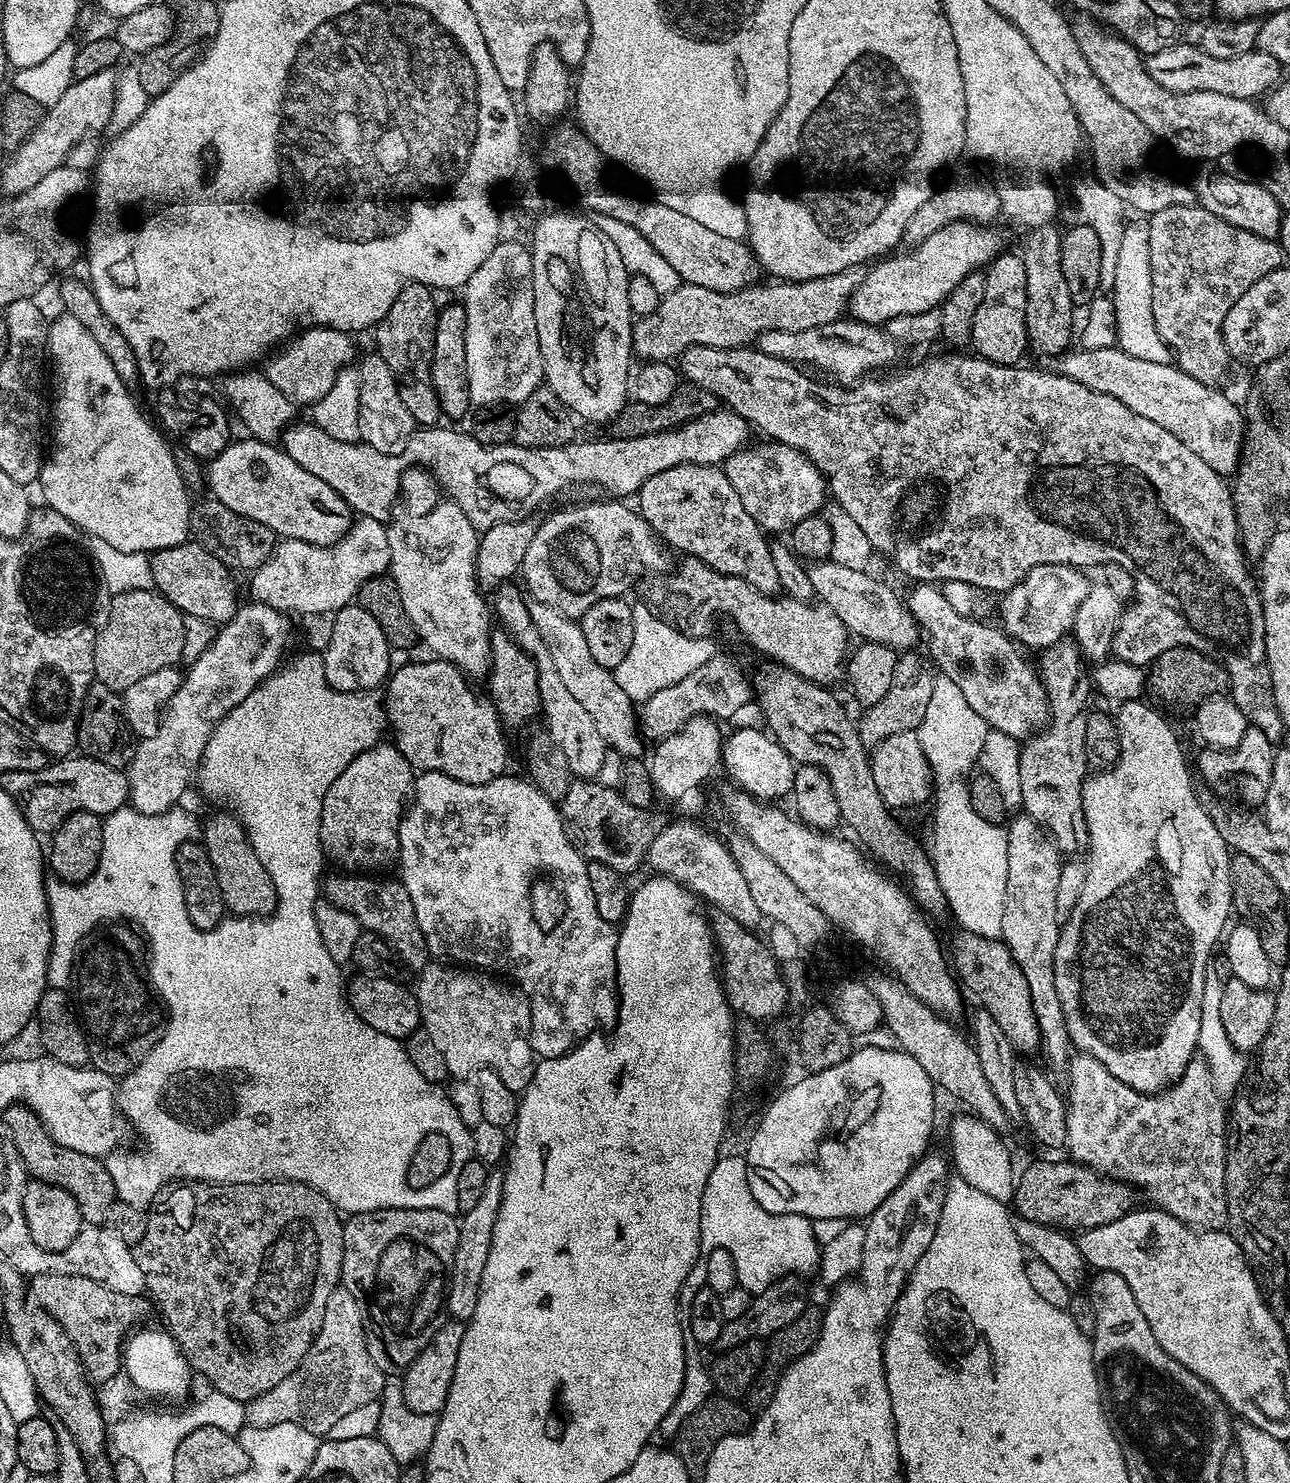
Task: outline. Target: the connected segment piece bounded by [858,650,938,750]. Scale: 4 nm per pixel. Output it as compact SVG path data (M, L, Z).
M909 650L897 655L894 666L894 682L890 682L890 690L881 701L863 711L864 717L858 720L860 740L865 748L871 750L886 738L903 732L916 732L922 718L926 718L926 706L930 702L930 694L934 694L934 682L938 678L937 669L931 659L919 651Z

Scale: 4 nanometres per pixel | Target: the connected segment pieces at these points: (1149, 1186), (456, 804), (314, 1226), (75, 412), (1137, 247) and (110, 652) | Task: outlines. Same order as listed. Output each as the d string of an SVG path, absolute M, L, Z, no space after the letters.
M1073 1055L1069 1059L1066 1075L1066 1152L1075 1163L1085 1164L1111 1180L1122 1180L1133 1189L1141 1188L1149 1205L1169 1212L1183 1224L1197 1230L1218 1232L1227 1225L1228 1199L1224 1168L1228 1165L1230 1140L1224 1135L1227 1132L1229 1135L1230 1124L1226 1119L1226 1104L1224 1108L1220 1101L1223 1100L1221 1093L1212 1085L1212 1075L1204 1059L1192 1059L1180 1080L1155 1094L1126 1086L1126 1082L1114 1078L1114 1074L1110 1074L1110 1070L1106 1070L1106 1066L1102 1066L1102 1062L1093 1056Z
M420 772L415 777L412 786L412 799L405 811L404 819L400 821L400 859L398 861L398 879L400 883L406 886L406 890L410 894L410 902L414 902L414 914L418 918L418 926L422 930L422 938L424 939L424 945L428 948L428 955L432 958L439 958L444 962L455 962L460 966L472 966L472 963L480 964L483 960L488 960L496 952L496 964L505 972L508 976L513 976L517 980L519 987L523 993L528 997L529 1008L532 1011L532 1025L529 1030L529 1038L532 1044L532 1051L537 1057L549 1060L555 1056L561 1056L566 1054L569 1050L576 1047L581 1040L588 1039L589 1036L599 1033L601 1030L608 1030L612 1023L617 1023L618 1013L621 1011L622 1004L618 999L618 993L616 991L616 937L618 935L617 929L610 922L606 922L606 918L602 918L602 914L598 914L598 908L594 906L594 894L590 891L590 878L588 877L588 866L583 856L577 848L568 841L568 835L564 829L564 823L560 817L560 809L547 797L542 790L536 788L535 784L528 778L523 780L515 780L511 774L505 774L499 776L496 780L491 780L485 784L464 784L461 780L455 780L450 778L446 774L441 772Z
M264 1180L261 1184L180 1182L176 1186L172 1193L169 1191L147 1213L146 1234L142 1234L142 1238L134 1246L136 1261L138 1266L142 1266L142 1274L146 1278L147 1295L154 1304L156 1299L157 1306L164 1311L164 1316L168 1319L167 1331L171 1332L177 1344L187 1353L189 1365L197 1373L200 1371L206 1376L215 1391L245 1402L253 1400L266 1390L274 1390L274 1386L278 1386L282 1378L289 1376L300 1365L322 1326L322 1318L326 1318L326 1301L340 1284L344 1249L344 1225L341 1213L321 1192L297 1180Z
M60 314L48 330L48 352L60 379L60 393L56 396L56 444L60 449L47 457L40 472L38 484L44 487L43 503L70 518L89 537L110 542L114 550L151 554L189 543L194 504L188 501L190 489L176 464L177 453L164 441L165 433L144 417L136 405L136 396L123 384L102 346L76 318Z
M1143 219L1128 224L1120 232L1120 241L1116 244L1116 265L1111 265L1112 289L1110 295L1114 314L1116 315L1116 342L1119 348L1134 358L1142 358L1146 362L1169 363L1174 353L1168 343L1158 334L1158 326L1154 324L1152 309L1152 275L1150 274L1150 230Z
M157 591L115 593L106 626L94 642L95 679L111 692L123 694L145 674L179 665L184 656L185 619L185 614Z

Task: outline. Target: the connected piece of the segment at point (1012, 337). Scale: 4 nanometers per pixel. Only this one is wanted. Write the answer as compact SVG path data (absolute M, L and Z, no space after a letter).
M1007 252L997 256L986 269L986 290L978 314L974 314L971 347L981 360L1016 366L1030 348L1026 330L1026 266L1023 255Z

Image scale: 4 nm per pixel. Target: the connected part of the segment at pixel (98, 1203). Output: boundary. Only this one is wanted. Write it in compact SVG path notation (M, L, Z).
M16 1104L2 1113L3 1127L12 1137L14 1146L24 1163L24 1170L34 1180L41 1180L47 1184L58 1186L69 1192L78 1202L78 1210L85 1221L92 1222L95 1218L102 1218L106 1210L118 1199L114 1190L114 1182L108 1173L108 1165L103 1159L86 1154L78 1154L58 1142L44 1129L35 1114L24 1107Z

